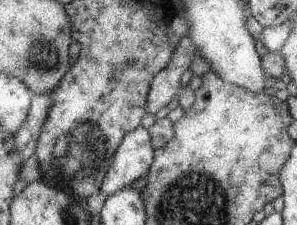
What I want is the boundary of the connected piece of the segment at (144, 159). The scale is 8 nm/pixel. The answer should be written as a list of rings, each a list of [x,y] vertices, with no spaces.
[[[142,126],[138,130],[128,133],[117,153],[114,154],[114,162],[110,166],[110,172],[106,174],[106,180],[102,183],[101,192],[107,198],[114,196],[120,190],[132,186],[140,177],[146,176],[155,161],[155,148],[153,147],[153,136],[149,129]]]

